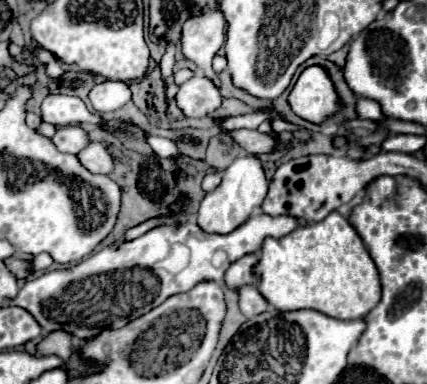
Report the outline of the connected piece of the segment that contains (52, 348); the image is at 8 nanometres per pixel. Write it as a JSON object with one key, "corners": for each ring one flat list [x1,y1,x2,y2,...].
{"corners":[[47,332,37,344,37,356,61,356,69,364,73,348,73,336,69,332]]}

